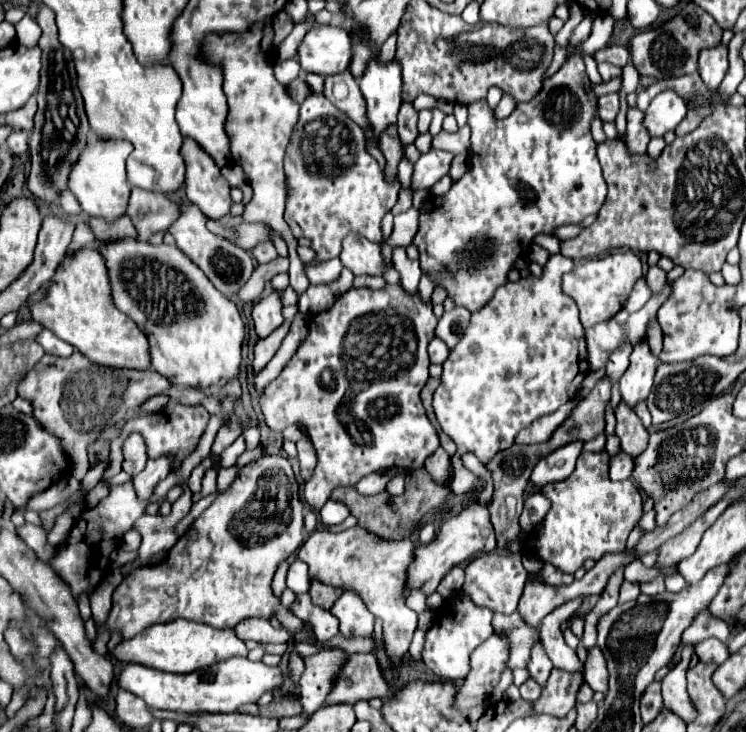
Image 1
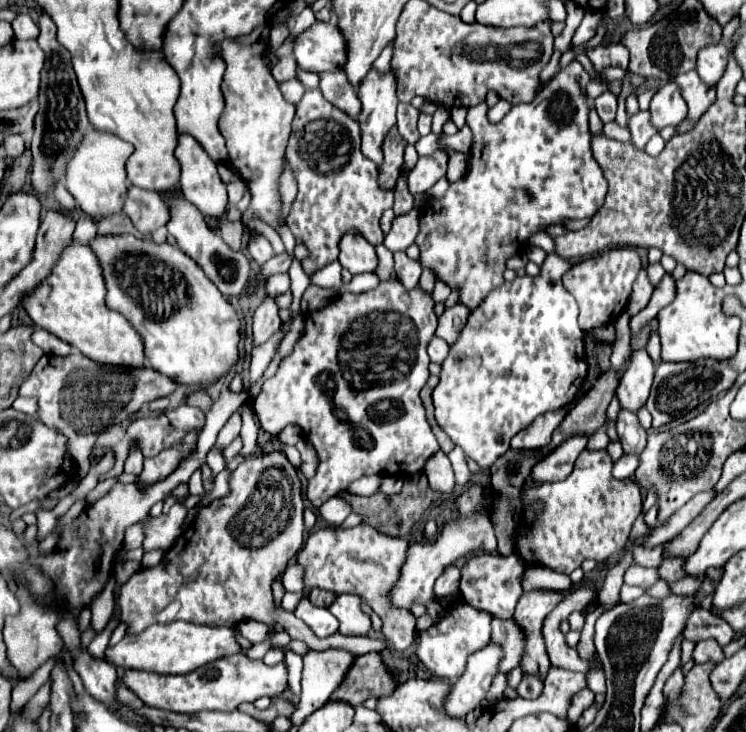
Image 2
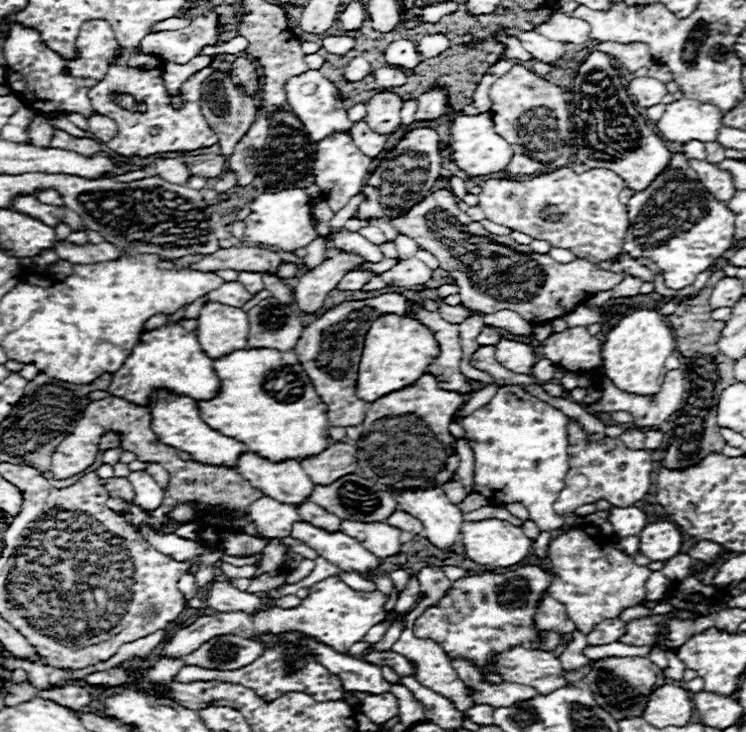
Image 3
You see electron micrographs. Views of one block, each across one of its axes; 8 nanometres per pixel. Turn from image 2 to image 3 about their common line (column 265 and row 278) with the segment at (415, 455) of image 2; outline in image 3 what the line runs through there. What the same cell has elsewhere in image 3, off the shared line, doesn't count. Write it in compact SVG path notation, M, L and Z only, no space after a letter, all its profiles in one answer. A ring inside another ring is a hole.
M408 258L402 260L398 266L394 266L392 270L382 272L380 278L390 286L412 288L416 284L424 284L426 280L430 280L430 268L418 258Z

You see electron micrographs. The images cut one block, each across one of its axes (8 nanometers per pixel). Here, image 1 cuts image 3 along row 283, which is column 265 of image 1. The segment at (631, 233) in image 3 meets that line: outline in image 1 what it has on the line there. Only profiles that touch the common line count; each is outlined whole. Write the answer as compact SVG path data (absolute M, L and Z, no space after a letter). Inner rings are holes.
M232 656L216 666L196 670L190 674L168 674L140 664L126 664L118 684L132 694L140 696L150 709L172 710L180 714L196 712L236 712L238 706L248 702L258 702L266 692L280 690L284 682L284 672L280 666L270 668L262 662L250 662L244 656Z

